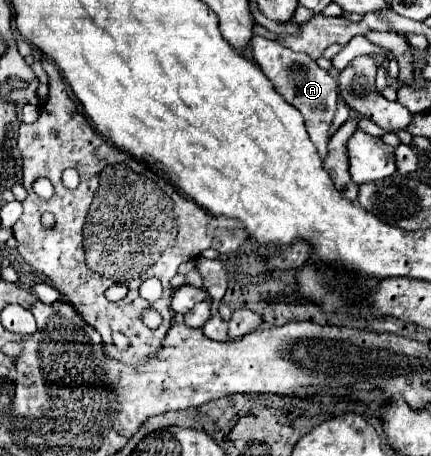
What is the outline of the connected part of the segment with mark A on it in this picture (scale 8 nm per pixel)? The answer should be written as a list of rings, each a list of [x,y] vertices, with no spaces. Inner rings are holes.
[[[253,36],[251,50],[253,50],[255,62],[259,64],[263,74],[273,82],[275,90],[303,114],[307,134],[309,134],[311,142],[315,144],[319,156],[325,158],[327,144],[329,144],[329,126],[331,126],[331,120],[333,120],[333,114],[337,108],[337,98],[339,98],[339,88],[337,88],[335,78],[331,78],[325,70],[321,70],[311,56],[297,54],[297,52],[285,48],[283,44],[267,40],[267,38]]]

